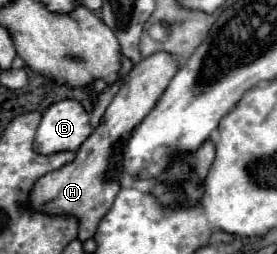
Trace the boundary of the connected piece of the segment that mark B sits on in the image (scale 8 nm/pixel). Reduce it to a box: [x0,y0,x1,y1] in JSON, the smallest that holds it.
[35,100,93,156]

